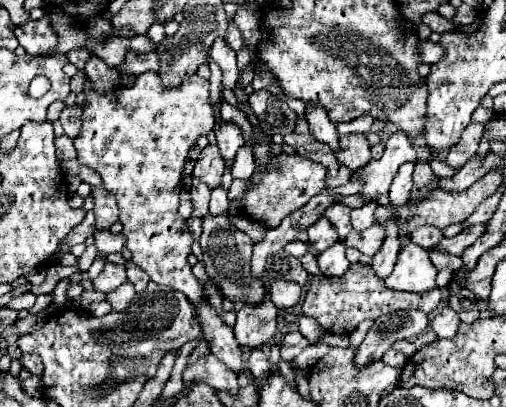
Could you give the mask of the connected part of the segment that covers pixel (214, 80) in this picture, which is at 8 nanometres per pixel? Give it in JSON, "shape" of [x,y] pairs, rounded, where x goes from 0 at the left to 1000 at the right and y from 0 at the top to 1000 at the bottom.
{"shape":[[[413,145],[411,162],[415,167],[417,187],[415,201],[415,253],[423,265],[431,243],[437,236],[437,201],[439,201],[439,174],[431,157],[421,147]]]}

